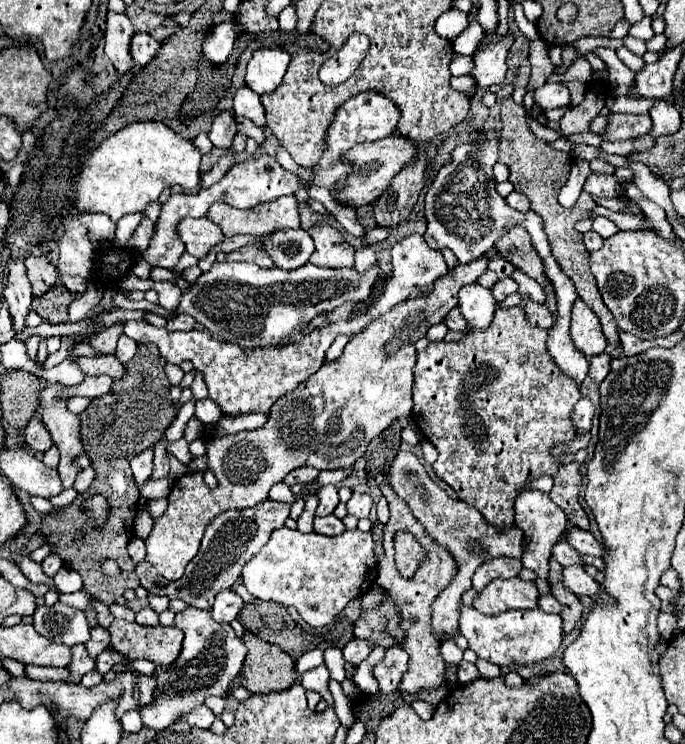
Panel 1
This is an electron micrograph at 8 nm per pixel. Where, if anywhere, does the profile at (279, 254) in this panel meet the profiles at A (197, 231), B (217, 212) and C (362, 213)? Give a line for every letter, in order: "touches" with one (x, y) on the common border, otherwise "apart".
A: touches (221, 243)
B: touches (264, 233)
C: apart

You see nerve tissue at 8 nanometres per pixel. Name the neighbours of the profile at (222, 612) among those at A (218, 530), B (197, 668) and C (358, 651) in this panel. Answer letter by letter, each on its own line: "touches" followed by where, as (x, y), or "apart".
A: touches (216, 595)
B: touches (215, 620)
C: apart

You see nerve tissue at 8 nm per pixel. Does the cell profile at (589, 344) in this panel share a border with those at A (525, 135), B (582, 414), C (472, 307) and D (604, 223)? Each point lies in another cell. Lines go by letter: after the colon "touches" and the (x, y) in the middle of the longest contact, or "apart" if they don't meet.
A: touches (597, 317)
B: apart
C: apart
D: apart

